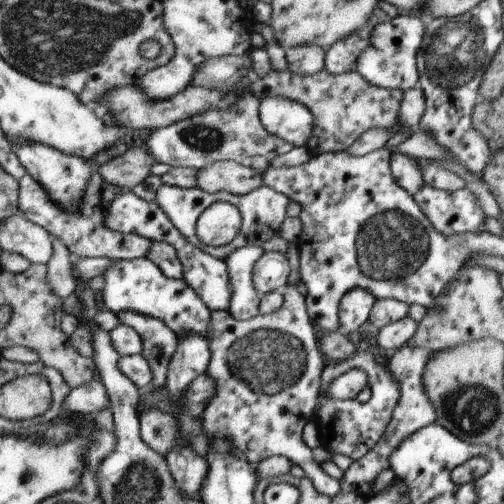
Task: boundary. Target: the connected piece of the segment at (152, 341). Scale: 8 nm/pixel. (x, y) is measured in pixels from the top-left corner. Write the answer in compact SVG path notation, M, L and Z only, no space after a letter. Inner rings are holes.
M133 310L119 312L117 316L123 324L131 325L142 336L145 344L142 355L150 361L155 374L151 386L157 390L163 388L165 384L168 384L171 358L177 350L179 337L166 322L155 316L139 314Z

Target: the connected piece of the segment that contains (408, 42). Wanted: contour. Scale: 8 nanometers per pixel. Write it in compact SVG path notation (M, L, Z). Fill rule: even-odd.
M397 13L391 20L378 24L370 32L369 44L357 56L355 72L376 87L409 91L419 79L418 70L415 70L415 52L421 44L421 36L423 24L420 17Z

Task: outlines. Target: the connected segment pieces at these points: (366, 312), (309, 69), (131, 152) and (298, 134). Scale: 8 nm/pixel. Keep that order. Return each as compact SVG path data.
M361 288L347 292L341 306L342 326L347 332L359 330L359 326L370 318L370 310L375 300L370 292Z
M315 44L289 48L285 52L287 69L295 74L319 74L326 69L326 49Z
M129 146L122 155L107 161L97 170L101 176L122 189L132 189L152 173L154 158L143 148Z
M267 97L260 101L263 126L275 136L297 147L309 148L317 126L315 114L307 105L285 97Z

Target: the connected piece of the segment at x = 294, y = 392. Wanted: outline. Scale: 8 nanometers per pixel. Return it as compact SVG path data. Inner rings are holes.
M289 284L282 290L284 303L279 310L254 319L237 320L230 310L217 310L211 316L211 364L207 374L218 384L217 394L211 399L205 412L201 414L205 436L211 440L225 438L237 446L237 454L254 465L272 456L286 456L295 462L312 479L315 488L325 496L335 498L341 494L341 482L331 478L325 469L315 460L314 452L305 444L304 428L309 421L316 420L321 396L321 376L327 364L323 352L319 352L320 340L315 334L315 324L308 312L306 296L297 290L295 284Z

